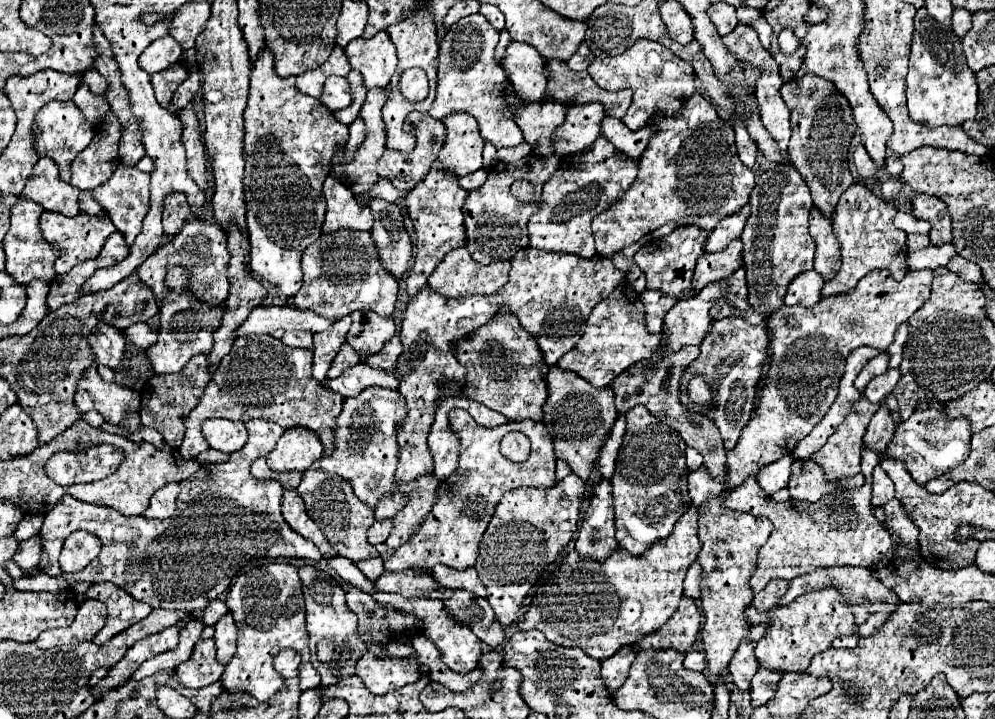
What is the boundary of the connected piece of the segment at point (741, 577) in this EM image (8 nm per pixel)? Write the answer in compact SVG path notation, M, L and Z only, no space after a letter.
M728 490L716 498L708 498L698 508L700 512L698 536L702 542L702 550L698 554L698 562L702 566L700 600L706 616L706 622L702 628L702 640L704 640L706 660L708 660L708 672L718 676L718 672L726 672L728 668L732 682L746 692L750 690L752 676L758 672L758 662L754 660L754 642L742 640L750 632L750 626L744 620L744 610L746 610L746 604L752 602L750 578L756 568L756 554L770 536L770 520L752 516L748 512L726 508L724 506L726 496L728 496Z

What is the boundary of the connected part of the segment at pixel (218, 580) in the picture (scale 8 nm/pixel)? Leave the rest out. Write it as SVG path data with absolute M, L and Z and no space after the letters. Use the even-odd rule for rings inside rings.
M250 420L246 422L248 428L248 442L224 464L202 464L202 468L190 476L190 480L180 482L180 496L176 502L176 516L166 520L146 520L144 516L122 516L120 512L94 506L86 502L78 502L72 496L62 496L62 500L44 516L42 524L42 560L40 570L48 576L64 576L68 584L74 582L112 582L118 588L126 590L132 598L150 604L152 608L172 608L172 610L202 610L206 608L208 600L218 598L230 588L232 578L242 570L242 558L302 558L310 562L320 562L320 550L306 538L298 536L282 518L282 486L274 482L258 482L250 476L250 464L260 458L268 456L274 448L278 438L282 436L282 428L278 424L270 424L264 420ZM88 530L90 534L102 540L102 552L92 560L90 566L74 573L60 572L58 556L64 546L64 540L76 532Z

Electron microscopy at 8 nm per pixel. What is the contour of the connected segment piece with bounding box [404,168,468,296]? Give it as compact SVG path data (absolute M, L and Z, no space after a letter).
M432 168L428 176L406 194L404 204L416 230L416 262L406 280L410 296L428 284L428 276L436 270L436 266L450 250L466 244L466 232L462 228L462 204L466 200L466 194L468 192L458 184L456 174L440 168Z

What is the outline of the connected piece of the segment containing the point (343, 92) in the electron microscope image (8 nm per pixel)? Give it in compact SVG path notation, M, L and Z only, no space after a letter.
M330 76L326 80L326 84L324 84L324 92L322 92L320 100L332 112L346 108L350 104L350 86L348 86L348 80L346 78L338 78L338 76Z

